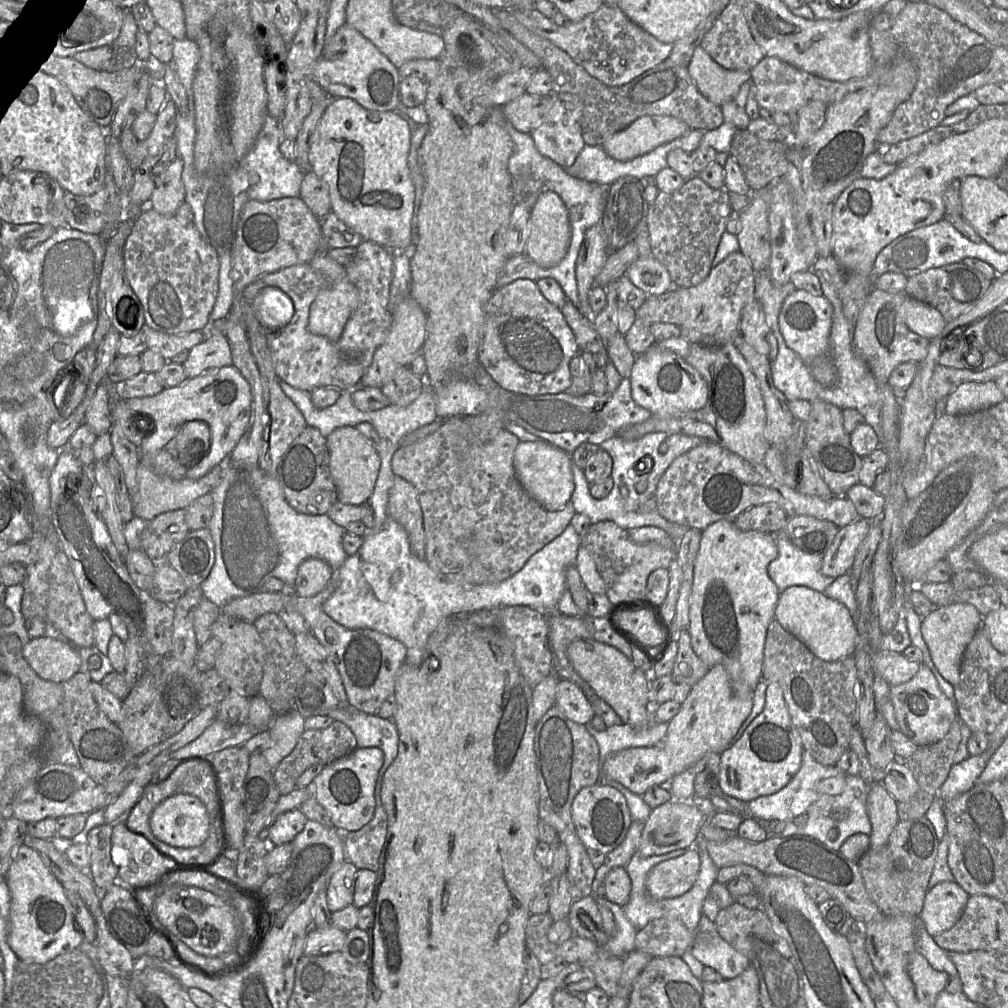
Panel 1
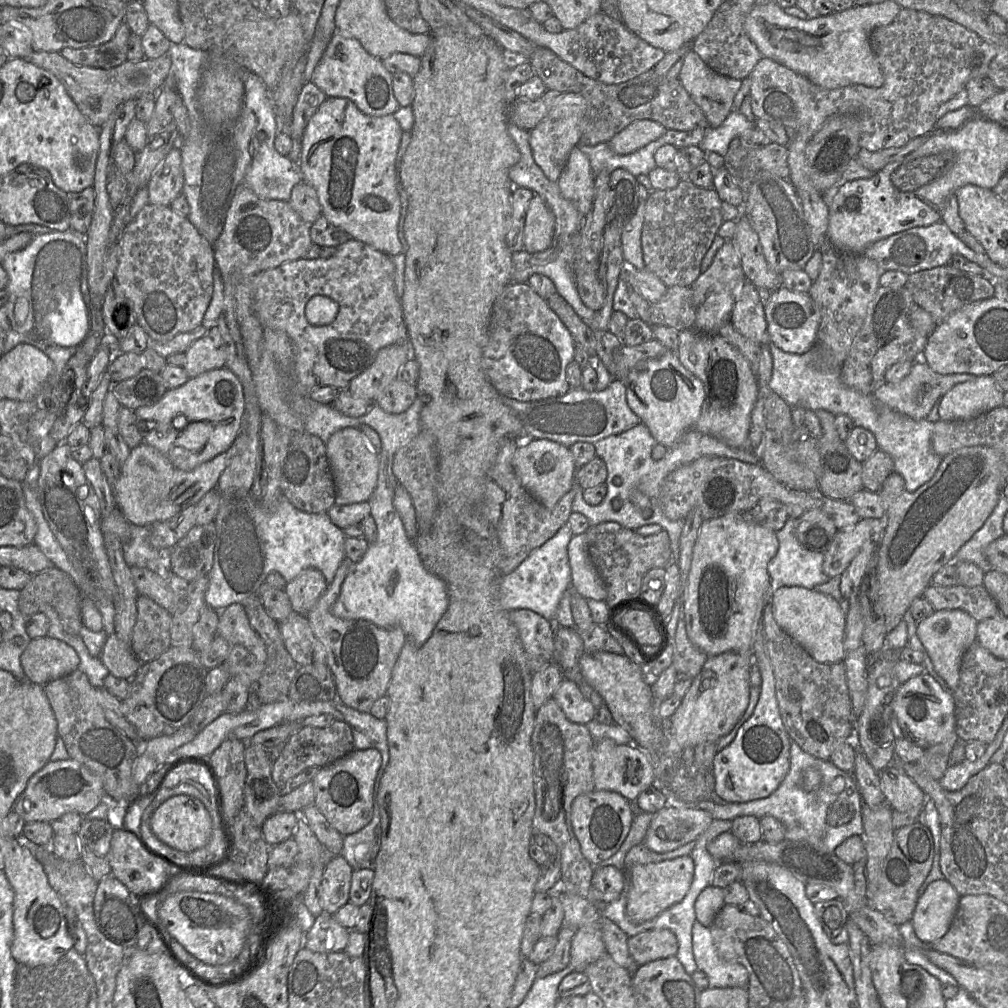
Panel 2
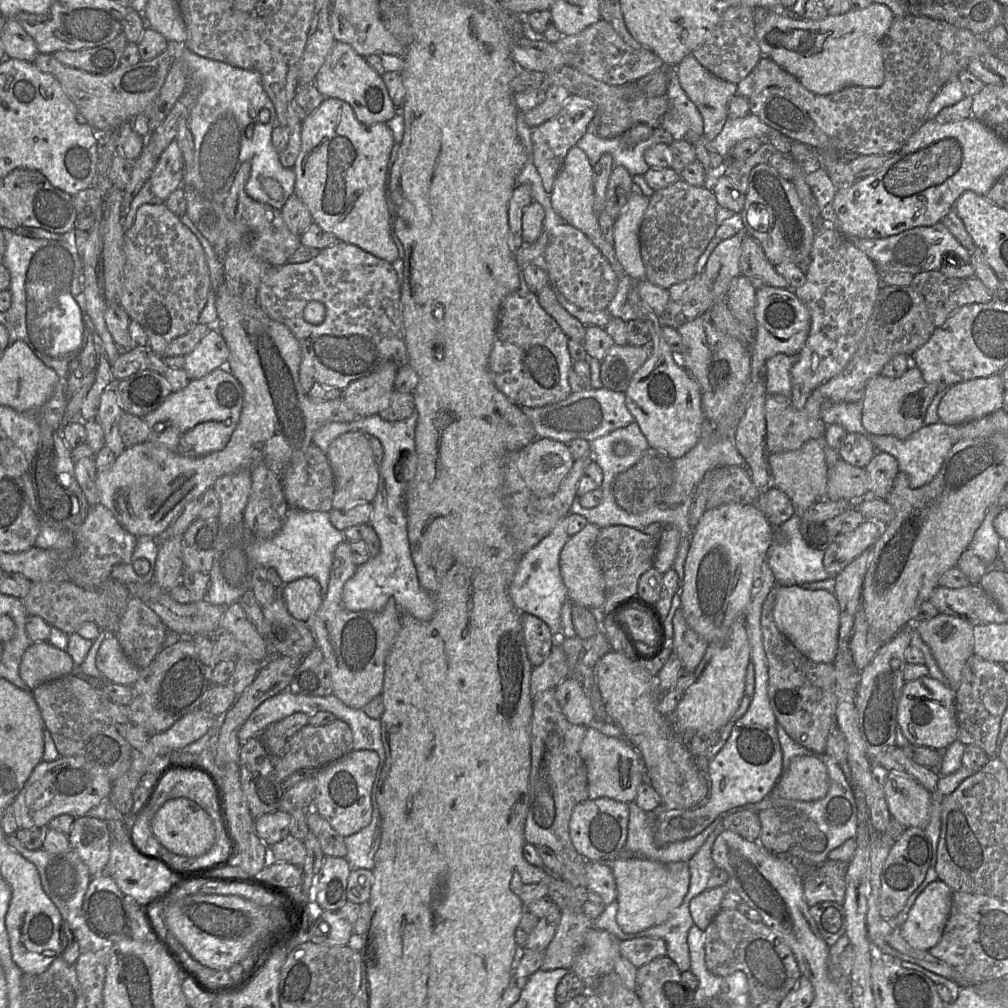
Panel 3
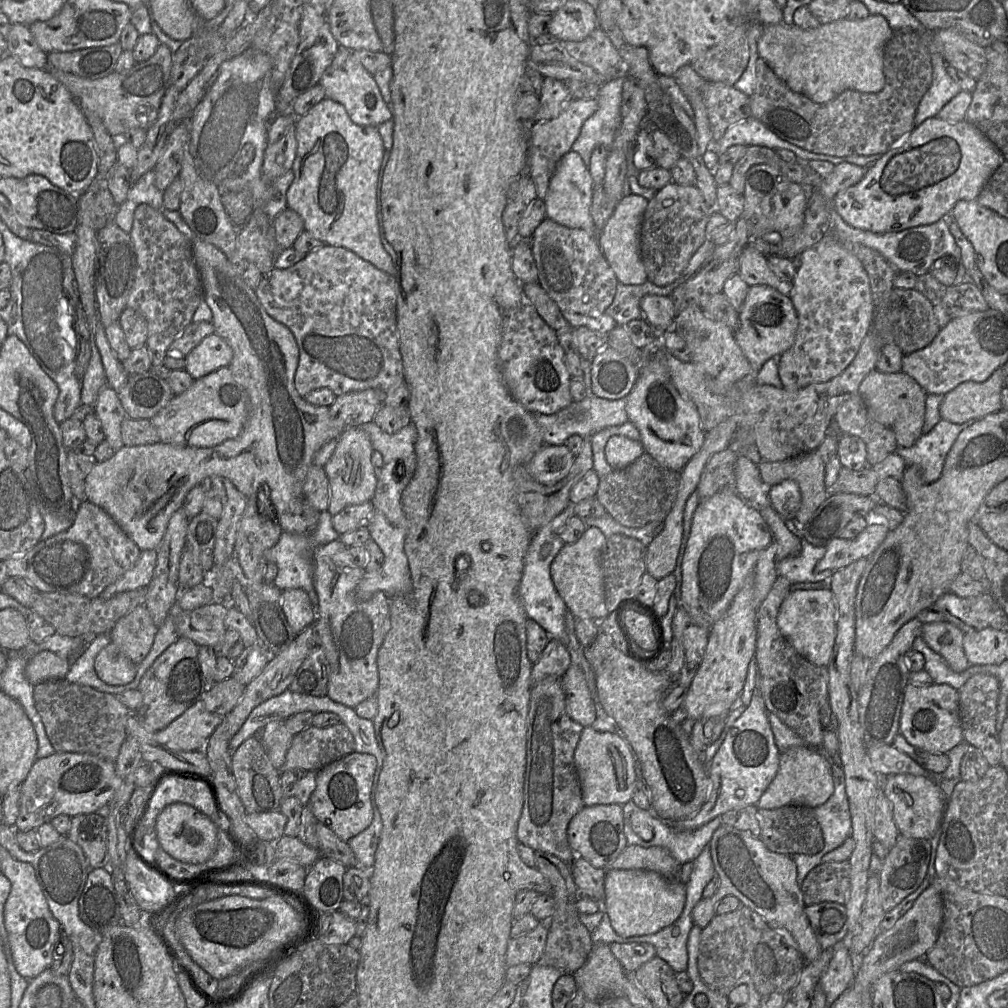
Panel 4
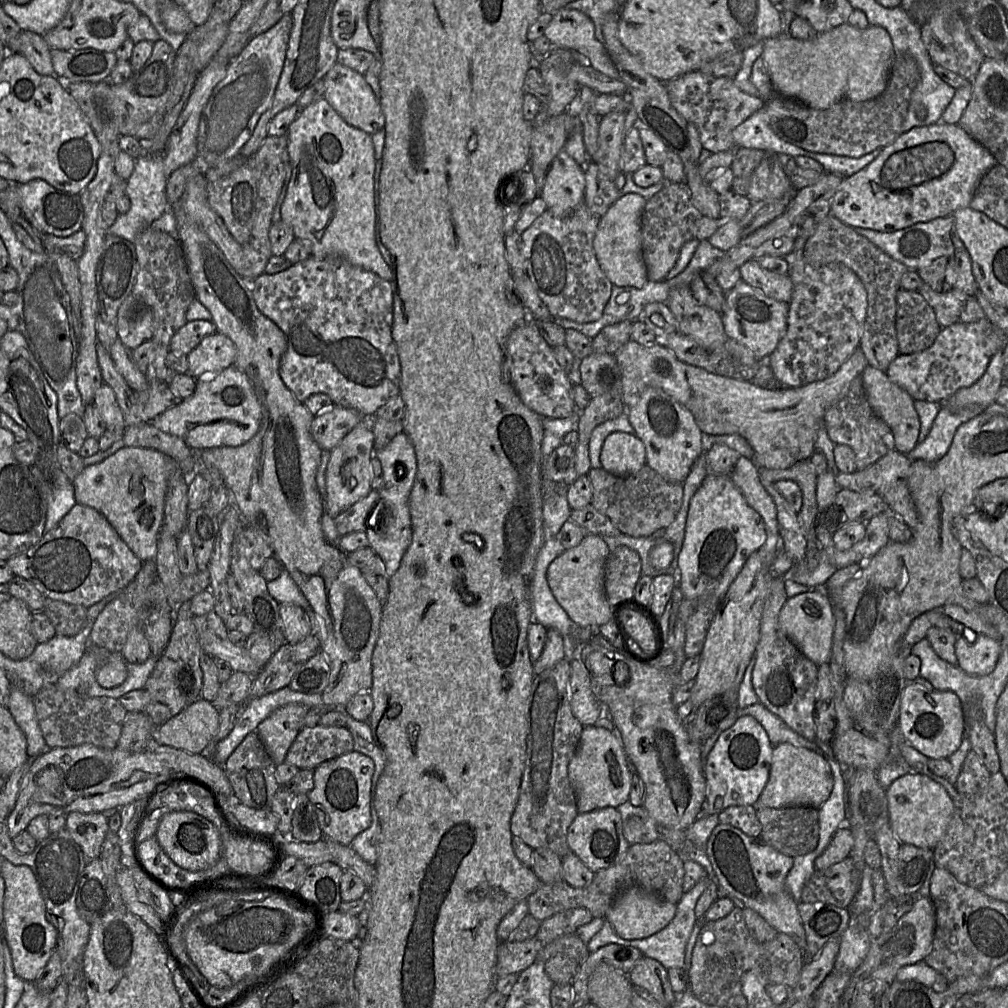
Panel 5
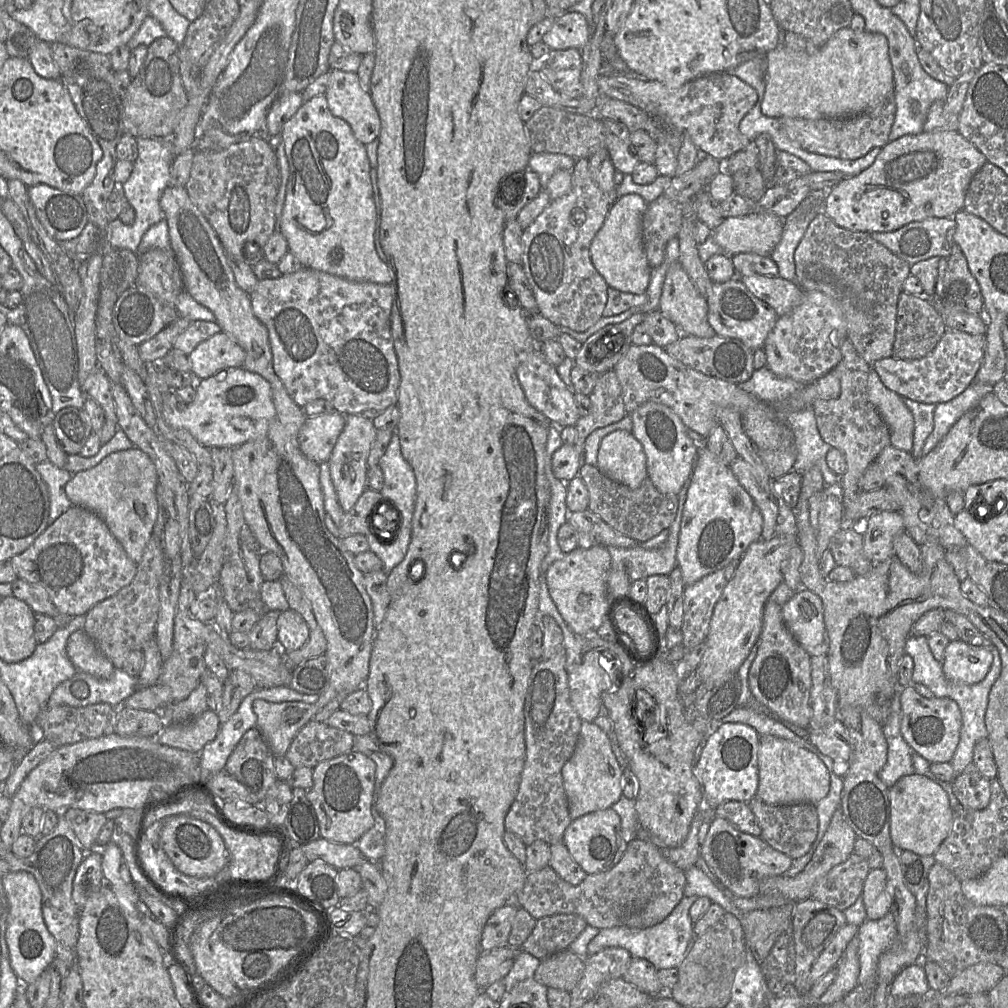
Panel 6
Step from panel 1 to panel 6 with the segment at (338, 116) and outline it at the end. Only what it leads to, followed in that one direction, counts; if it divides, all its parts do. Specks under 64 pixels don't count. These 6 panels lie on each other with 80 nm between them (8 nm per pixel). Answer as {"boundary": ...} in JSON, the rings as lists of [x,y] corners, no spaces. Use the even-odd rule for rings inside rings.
{"boundary":[[[318,95],[304,101],[293,117],[283,125],[281,139],[290,171],[280,228],[287,240],[288,251],[305,268],[350,281],[392,284],[393,271],[375,248],[377,211],[366,147],[355,138],[349,124],[331,113],[325,95]]]}

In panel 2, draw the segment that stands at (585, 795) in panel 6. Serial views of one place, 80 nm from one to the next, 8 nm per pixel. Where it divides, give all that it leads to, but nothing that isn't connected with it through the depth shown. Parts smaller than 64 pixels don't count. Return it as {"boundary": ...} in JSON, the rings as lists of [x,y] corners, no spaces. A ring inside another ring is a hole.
{"boundary":[[[611,739],[594,742],[592,751],[594,790],[617,792],[629,802],[635,802],[641,791],[651,786],[655,770],[648,753],[634,744],[617,744]]]}

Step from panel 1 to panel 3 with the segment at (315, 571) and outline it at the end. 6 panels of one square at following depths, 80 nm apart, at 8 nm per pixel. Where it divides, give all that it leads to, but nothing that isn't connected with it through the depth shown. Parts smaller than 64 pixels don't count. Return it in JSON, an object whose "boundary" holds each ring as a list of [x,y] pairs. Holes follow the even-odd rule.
{"boundary":[[[303,577],[288,583],[280,592],[289,613],[304,622],[310,620],[323,601],[321,586],[312,577]]]}

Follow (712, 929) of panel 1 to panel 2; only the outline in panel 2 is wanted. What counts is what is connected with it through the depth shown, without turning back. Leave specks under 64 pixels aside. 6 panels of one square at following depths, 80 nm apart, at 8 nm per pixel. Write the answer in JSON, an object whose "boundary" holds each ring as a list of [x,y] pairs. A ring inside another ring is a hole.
{"boundary":[[[697,921],[692,926],[692,949],[698,970],[708,978],[707,988],[748,988],[747,969],[741,964],[722,960],[714,946],[710,928]]]}

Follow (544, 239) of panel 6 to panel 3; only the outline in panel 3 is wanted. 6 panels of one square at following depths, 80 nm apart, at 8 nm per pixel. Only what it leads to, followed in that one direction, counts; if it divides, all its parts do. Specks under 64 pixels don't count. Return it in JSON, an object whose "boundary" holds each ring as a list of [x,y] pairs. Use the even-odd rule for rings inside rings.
{"boundary":[[[562,223],[552,230],[544,251],[550,285],[567,301],[589,312],[604,311],[613,299],[618,276],[608,260],[579,229]]]}

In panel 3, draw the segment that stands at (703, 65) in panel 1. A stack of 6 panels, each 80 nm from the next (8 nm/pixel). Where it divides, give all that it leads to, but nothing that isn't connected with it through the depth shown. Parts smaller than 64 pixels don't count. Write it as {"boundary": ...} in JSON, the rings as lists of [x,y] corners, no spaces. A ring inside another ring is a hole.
{"boundary":[[[693,54],[685,56],[677,65],[675,72],[680,86],[703,118],[703,141],[713,140],[721,132],[728,119],[728,104],[730,99],[737,93],[737,84],[713,75],[699,63]]]}

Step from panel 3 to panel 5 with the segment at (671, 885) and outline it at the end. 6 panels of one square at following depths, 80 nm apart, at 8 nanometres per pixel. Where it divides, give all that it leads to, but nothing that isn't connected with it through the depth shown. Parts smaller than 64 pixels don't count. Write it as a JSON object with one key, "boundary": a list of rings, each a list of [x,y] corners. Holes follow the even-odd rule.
{"boundary":[[[631,885],[617,894],[605,919],[611,923],[617,935],[621,938],[625,940],[644,939],[666,927],[673,919],[676,910],[677,904],[670,903],[639,886]]]}

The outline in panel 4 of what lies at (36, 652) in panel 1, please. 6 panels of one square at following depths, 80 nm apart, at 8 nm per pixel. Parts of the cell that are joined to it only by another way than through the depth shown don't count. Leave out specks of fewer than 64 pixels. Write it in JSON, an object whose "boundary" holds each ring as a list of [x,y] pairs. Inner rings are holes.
{"boundary":[[[44,650],[28,661],[25,676],[33,686],[44,681],[61,680],[67,675],[70,665],[69,658],[62,658],[49,650]]]}

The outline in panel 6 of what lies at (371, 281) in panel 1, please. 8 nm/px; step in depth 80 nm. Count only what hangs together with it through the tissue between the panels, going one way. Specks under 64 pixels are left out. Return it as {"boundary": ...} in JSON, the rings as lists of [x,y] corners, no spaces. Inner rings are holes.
{"boundary":[[[302,267],[297,272],[281,275],[275,279],[258,280],[250,297],[253,313],[268,330],[273,369],[284,384],[290,397],[299,407],[303,408],[312,400],[324,399],[332,405],[336,412],[342,415],[358,415],[372,420],[388,407],[397,404],[400,375],[391,336],[392,284],[381,285],[372,282],[350,281],[325,272]]]}

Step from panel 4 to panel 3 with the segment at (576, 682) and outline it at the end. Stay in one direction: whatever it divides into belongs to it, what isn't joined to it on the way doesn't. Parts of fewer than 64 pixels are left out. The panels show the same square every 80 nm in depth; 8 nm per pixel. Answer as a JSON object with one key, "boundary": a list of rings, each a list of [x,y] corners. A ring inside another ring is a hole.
{"boundary":[[[566,677],[562,680],[555,688],[555,696],[569,722],[588,726],[594,719],[591,701],[574,678]]]}

